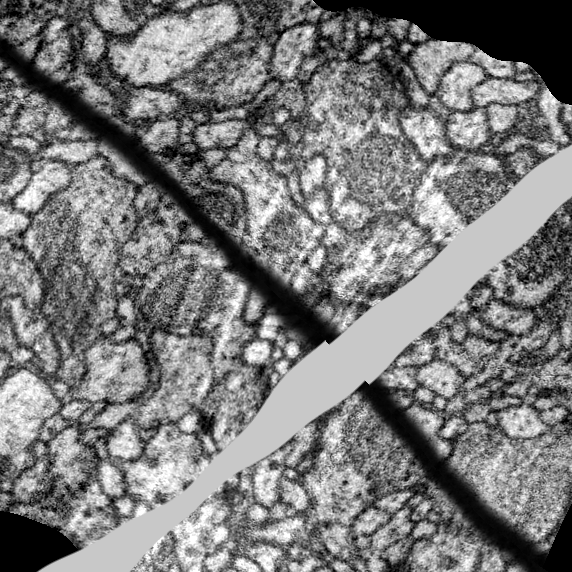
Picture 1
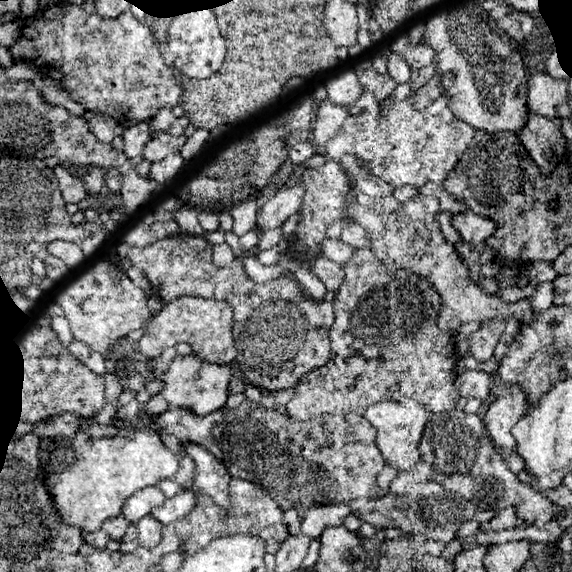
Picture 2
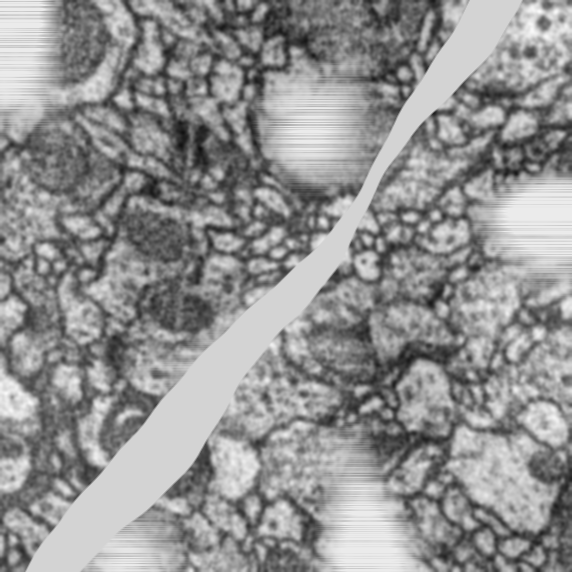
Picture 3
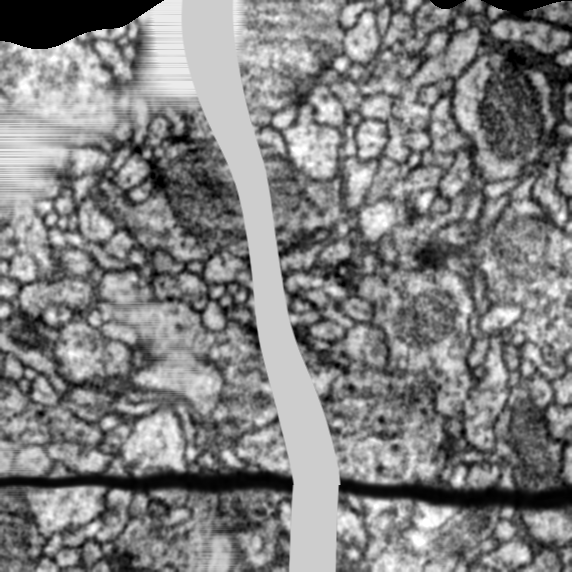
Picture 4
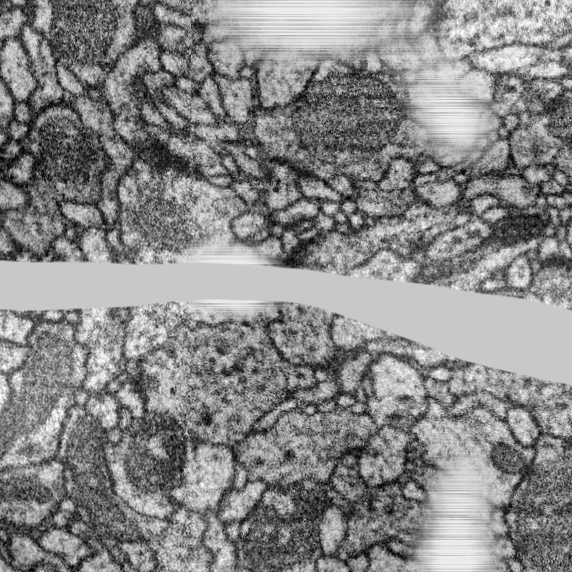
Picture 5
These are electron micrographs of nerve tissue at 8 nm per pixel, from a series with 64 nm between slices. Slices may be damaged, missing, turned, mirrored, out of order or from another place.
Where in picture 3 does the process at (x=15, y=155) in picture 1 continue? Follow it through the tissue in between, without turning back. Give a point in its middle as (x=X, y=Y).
(x=296, y=565)

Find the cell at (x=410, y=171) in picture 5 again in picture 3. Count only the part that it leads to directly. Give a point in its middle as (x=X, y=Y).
(x=410, y=216)

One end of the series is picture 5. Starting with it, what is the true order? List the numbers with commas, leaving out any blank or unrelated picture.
5, 4, 3, 1, 2

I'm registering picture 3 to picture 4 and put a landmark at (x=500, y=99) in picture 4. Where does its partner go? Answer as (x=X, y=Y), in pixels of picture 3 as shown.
(x=84, y=21)

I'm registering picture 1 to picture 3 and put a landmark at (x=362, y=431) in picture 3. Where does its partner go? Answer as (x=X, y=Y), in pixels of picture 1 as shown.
(x=102, y=296)

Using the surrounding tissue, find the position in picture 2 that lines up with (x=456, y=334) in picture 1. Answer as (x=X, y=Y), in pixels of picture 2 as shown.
(x=385, y=75)

